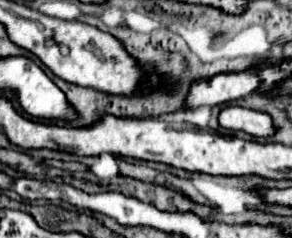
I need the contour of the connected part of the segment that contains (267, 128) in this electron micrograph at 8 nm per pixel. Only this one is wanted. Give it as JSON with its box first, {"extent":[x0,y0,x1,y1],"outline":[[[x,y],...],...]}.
{"extent":[220,107,274,137],"outline":[[[226,107],[220,113],[220,125],[226,129],[240,129],[256,137],[268,137],[274,133],[272,119],[266,113],[242,107]]]}

